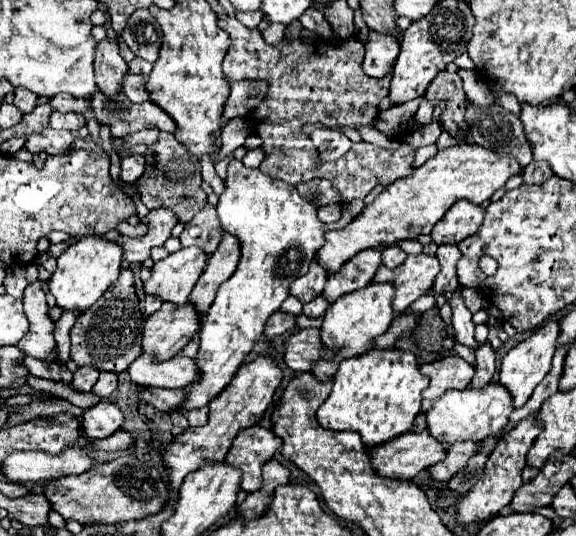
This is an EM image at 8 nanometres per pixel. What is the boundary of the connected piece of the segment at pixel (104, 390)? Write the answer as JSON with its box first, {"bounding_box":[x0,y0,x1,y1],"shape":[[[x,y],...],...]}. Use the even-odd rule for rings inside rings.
{"bounding_box":[94,371,116,399],"shape":[[[104,371],[104,373],[100,373],[100,377],[98,377],[98,383],[94,385],[94,393],[96,395],[100,395],[102,399],[106,399],[106,397],[110,397],[112,395],[112,391],[116,389],[116,373],[108,373],[108,371]]]}

